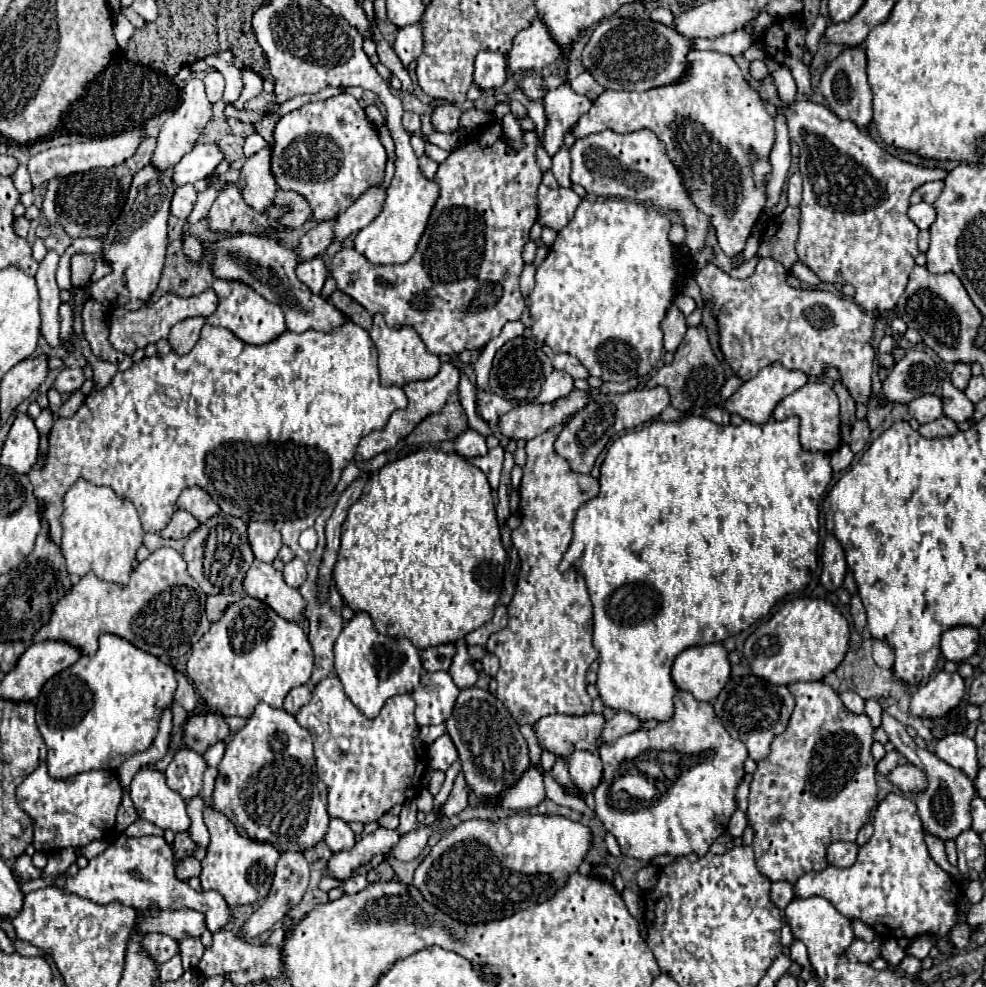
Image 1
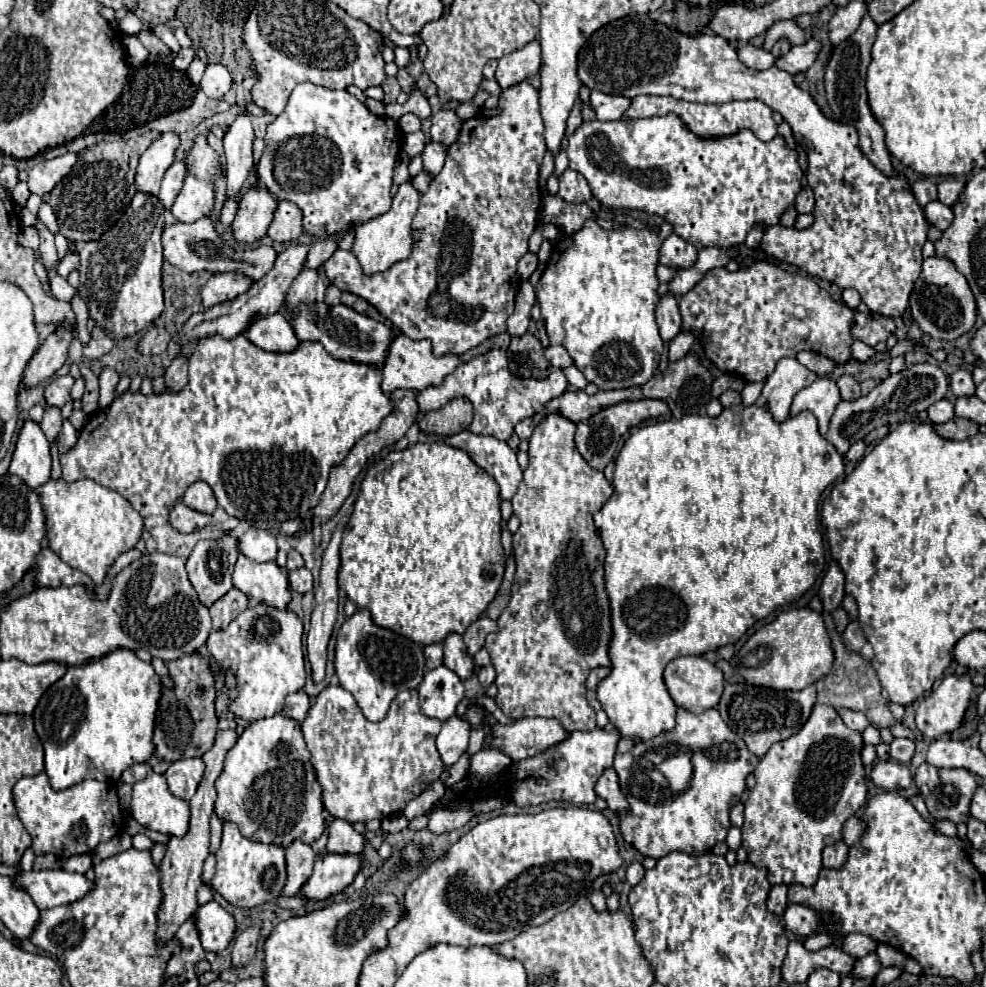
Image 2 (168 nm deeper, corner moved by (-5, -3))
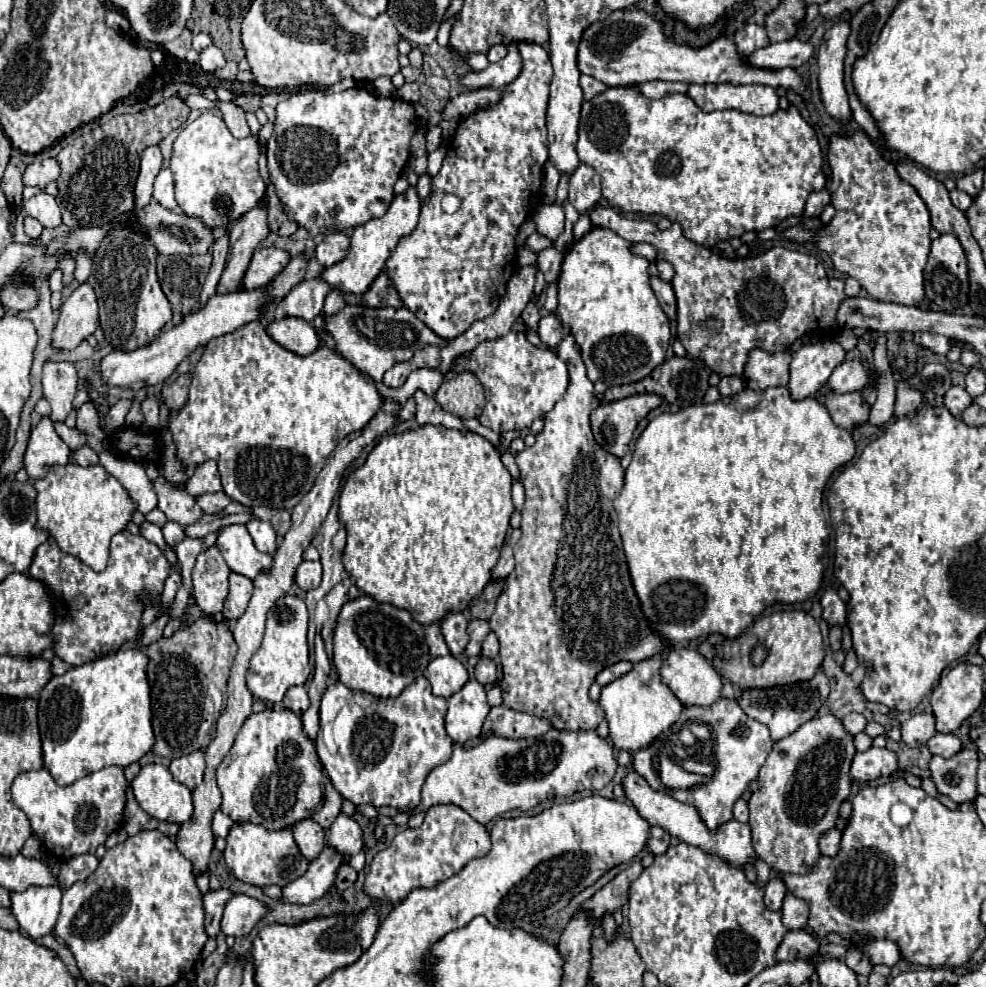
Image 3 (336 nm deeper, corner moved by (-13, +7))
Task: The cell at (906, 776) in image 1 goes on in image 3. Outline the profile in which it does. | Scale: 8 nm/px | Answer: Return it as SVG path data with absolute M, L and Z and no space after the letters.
M869 748L867 752L857 752L851 764L851 778L871 782L875 778L891 776L899 770L899 758L887 748Z

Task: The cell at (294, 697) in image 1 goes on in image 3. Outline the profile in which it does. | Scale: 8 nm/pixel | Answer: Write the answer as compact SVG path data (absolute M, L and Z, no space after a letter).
M293 686L293 688L289 688L289 692L283 698L283 706L301 716L309 708L307 688L305 686Z

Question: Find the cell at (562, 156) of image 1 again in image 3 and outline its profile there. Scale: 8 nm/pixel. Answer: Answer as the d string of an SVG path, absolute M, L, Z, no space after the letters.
M581 164L569 178L569 202L579 212L579 220L573 226L573 238L579 240L591 228L587 212L601 198L601 176L587 164Z

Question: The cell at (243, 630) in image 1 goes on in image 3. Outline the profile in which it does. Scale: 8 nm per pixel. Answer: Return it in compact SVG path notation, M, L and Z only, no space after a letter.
M285 594L269 608L261 648L251 658L251 666L247 672L247 688L253 694L253 698L269 704L281 704L285 692L291 686L299 686L307 682L311 674L309 646L307 646L307 620L309 620L307 606L299 596Z

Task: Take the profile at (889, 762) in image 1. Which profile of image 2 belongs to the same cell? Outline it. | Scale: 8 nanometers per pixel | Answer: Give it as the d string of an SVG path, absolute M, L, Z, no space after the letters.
M893 738L889 746L891 746L891 752L889 752L891 758L899 764L909 764L909 760L915 754L915 742L909 738Z

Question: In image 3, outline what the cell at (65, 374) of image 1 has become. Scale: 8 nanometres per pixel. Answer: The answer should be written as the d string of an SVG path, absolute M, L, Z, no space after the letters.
M45 362L43 396L51 404L51 420L65 420L77 394L77 370L71 362Z

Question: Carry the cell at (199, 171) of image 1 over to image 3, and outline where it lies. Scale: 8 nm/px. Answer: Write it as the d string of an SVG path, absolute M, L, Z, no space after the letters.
M163 168L159 172L159 176L155 178L153 200L157 200L161 206L165 206L169 210L177 210L177 204L175 204L175 180L173 180L171 168Z

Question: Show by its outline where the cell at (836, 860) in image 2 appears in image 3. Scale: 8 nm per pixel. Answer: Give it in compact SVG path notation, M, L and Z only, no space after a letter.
M833 828L829 832L825 832L825 836L821 836L819 840L819 848L821 848L821 854L825 856L837 856L839 850L841 850L841 830Z

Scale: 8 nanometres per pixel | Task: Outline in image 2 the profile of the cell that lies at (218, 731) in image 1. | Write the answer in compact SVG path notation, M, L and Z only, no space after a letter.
M185 654L177 660L167 662L173 688L161 688L161 698L157 706L155 722L155 756L167 762L181 758L201 758L215 742L217 716L215 716L215 676L211 664L201 654Z

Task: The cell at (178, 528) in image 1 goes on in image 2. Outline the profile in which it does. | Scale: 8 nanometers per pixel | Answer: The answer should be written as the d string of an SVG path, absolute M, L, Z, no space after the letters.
M175 502L175 506L169 512L169 524L177 528L179 532L193 532L197 528L203 528L211 522L211 514L201 514L183 502Z

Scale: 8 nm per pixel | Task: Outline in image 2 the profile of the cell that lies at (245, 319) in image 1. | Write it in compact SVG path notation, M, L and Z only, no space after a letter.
M281 312L265 318L255 318L251 326L245 330L245 336L255 346L261 346L263 350L273 350L273 352L289 352L299 342L289 318L283 316Z

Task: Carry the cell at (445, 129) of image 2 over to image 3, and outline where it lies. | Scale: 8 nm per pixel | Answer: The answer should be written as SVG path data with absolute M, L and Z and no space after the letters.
M431 126L427 134L427 152L433 152L441 146L441 126Z

